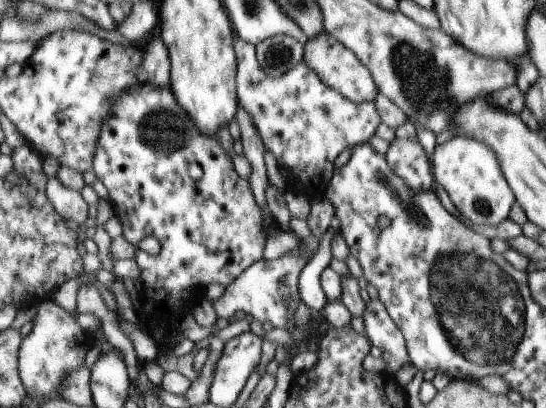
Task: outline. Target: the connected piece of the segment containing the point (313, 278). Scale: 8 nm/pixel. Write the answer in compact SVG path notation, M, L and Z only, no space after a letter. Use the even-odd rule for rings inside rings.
M338 225L330 227L330 230L319 239L317 251L309 259L306 268L300 274L300 298L312 312L322 312L328 303L328 298L322 288L321 276L322 272L328 268L328 264L332 262L332 242L338 234L341 234Z

